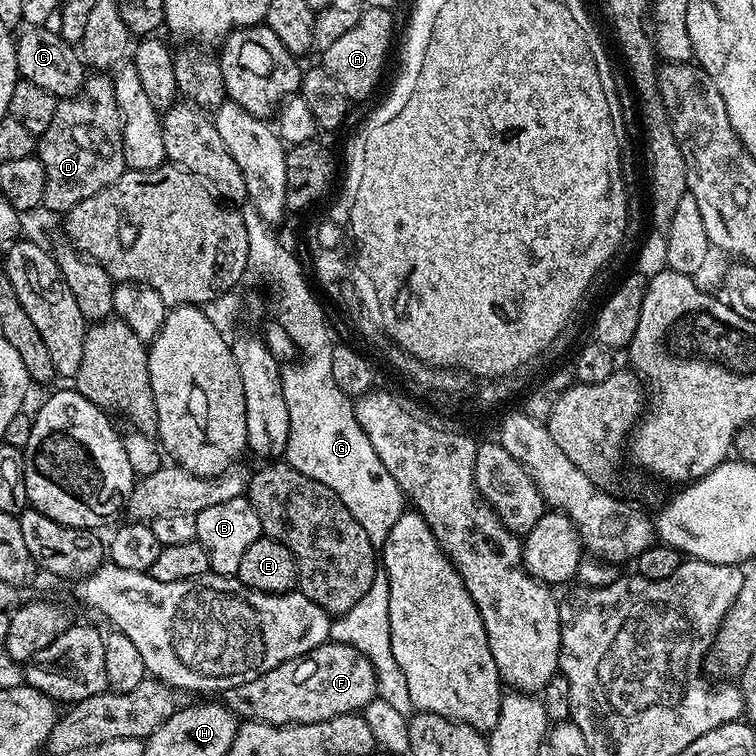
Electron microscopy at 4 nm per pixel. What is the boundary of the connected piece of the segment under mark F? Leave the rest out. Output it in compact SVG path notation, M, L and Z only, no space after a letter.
M325 642L298 658L274 666L274 670L266 670L266 674L258 678L250 678L250 682L242 682L242 686L234 686L223 693L222 700L230 711L244 720L261 720L267 724L309 724L326 722L347 712L359 713L377 696L374 666L370 666L368 659L354 650L354 646Z

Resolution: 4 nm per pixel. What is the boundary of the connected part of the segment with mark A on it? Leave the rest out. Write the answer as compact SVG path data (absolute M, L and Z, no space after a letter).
M365 8L354 30L342 34L330 47L323 49L322 66L336 79L338 86L348 96L349 101L364 100L380 84L388 51L392 48L392 15L389 10Z

